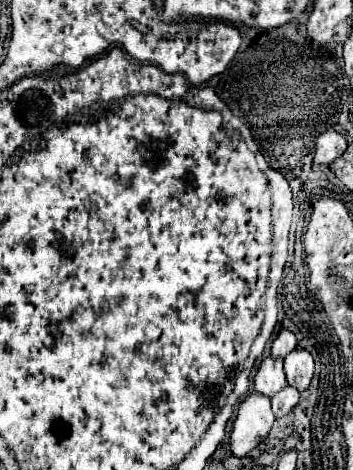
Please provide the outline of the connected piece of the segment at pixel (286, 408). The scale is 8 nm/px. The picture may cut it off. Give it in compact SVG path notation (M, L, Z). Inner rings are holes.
M286 386L286 390L278 392L272 398L272 412L274 412L274 416L282 418L288 412L292 412L292 408L298 404L298 398L300 398L300 392L292 390L292 386Z

